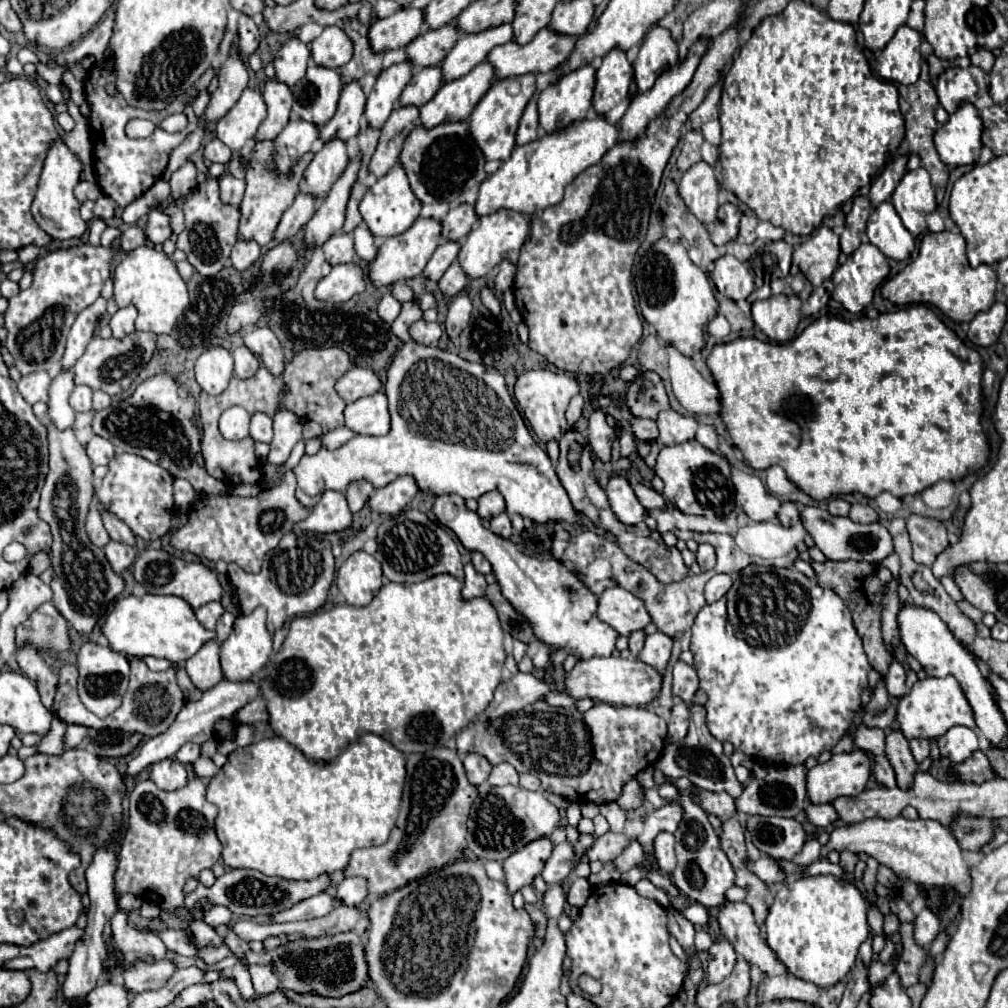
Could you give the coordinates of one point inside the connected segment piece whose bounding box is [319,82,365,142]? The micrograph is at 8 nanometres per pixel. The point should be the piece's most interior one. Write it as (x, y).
(345, 124)

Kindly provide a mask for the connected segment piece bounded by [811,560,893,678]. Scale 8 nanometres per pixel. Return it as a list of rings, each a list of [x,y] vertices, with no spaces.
[[[811,562],[815,576],[817,576],[817,584],[821,588],[831,588],[835,590],[845,604],[849,606],[851,614],[853,614],[853,622],[855,628],[863,640],[865,646],[865,654],[869,656],[871,666],[881,674],[881,678],[885,678],[889,664],[893,662],[891,652],[885,648],[883,644],[883,636],[881,636],[881,610],[883,610],[883,596],[885,596],[885,584],[879,580],[877,570],[873,568],[873,564],[869,562]]]

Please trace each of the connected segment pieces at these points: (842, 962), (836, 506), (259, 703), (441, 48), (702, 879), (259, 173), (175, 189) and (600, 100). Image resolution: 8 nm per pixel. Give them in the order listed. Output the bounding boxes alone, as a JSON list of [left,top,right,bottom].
[[765,874,869,988],[827,498,851,516],[235,698,267,724],[407,24,459,68],[671,796,735,908],[239,142,313,246],[171,162,197,200],[593,48,633,114]]

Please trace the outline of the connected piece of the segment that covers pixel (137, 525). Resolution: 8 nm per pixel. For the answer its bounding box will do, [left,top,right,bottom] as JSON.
[95,454,175,540]

